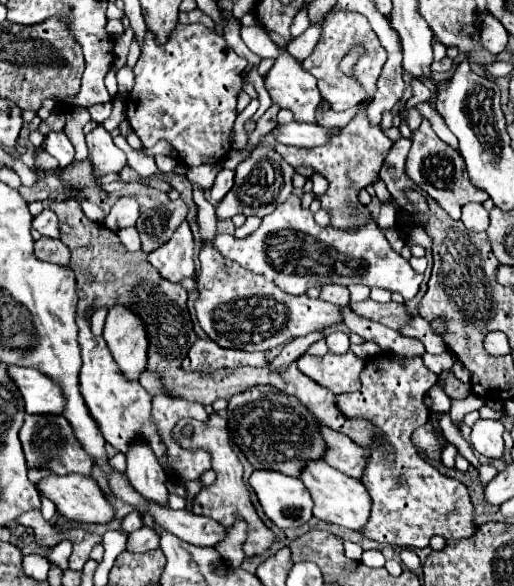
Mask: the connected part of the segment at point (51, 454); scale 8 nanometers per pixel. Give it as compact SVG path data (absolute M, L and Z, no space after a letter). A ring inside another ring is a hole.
M25 415L25 423L19 431L19 439L23 443L23 453L29 469L43 469L55 475L89 475L93 467L93 459L81 449L69 421L63 415Z

